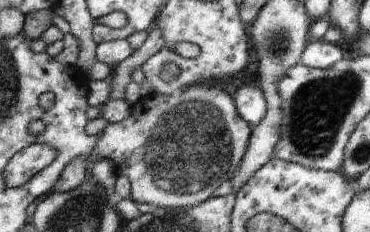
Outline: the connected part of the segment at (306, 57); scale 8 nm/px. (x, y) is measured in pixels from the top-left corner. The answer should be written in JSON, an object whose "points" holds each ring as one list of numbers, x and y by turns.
{"points":[[312,38,304,48,300,64,310,69,328,69,347,55,343,46]]}

